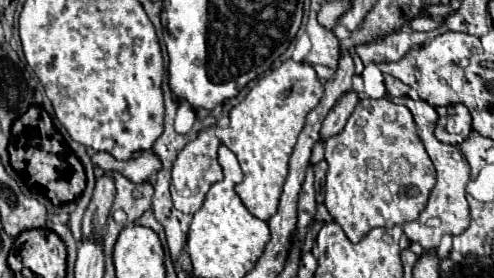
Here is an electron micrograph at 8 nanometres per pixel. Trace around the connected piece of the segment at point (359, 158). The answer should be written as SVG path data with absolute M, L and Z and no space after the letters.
M362 99L354 107L346 127L326 141L326 209L332 219L344 229L352 243L358 243L374 227L394 227L414 221L424 209L428 195L436 183L434 165L418 137L416 123L404 105L396 105L390 99Z

